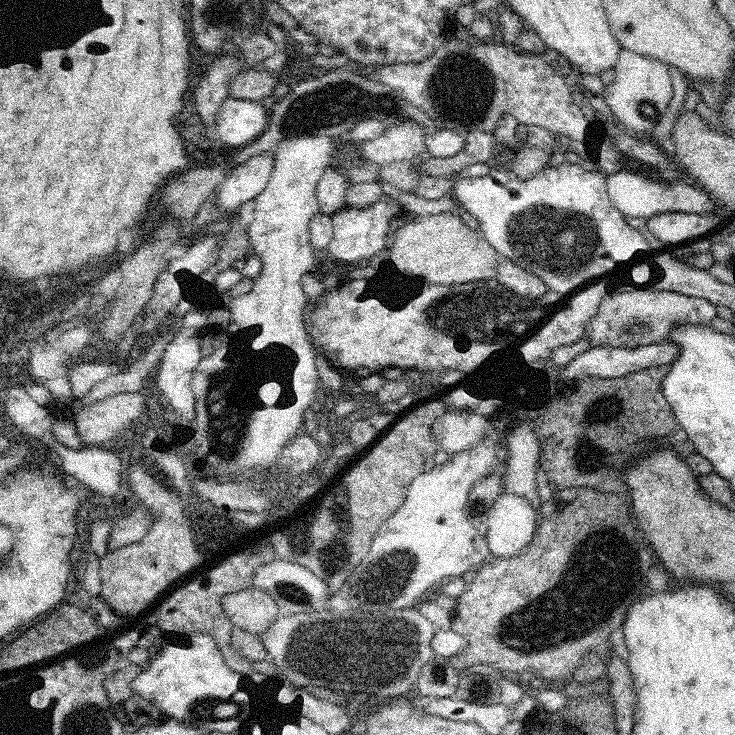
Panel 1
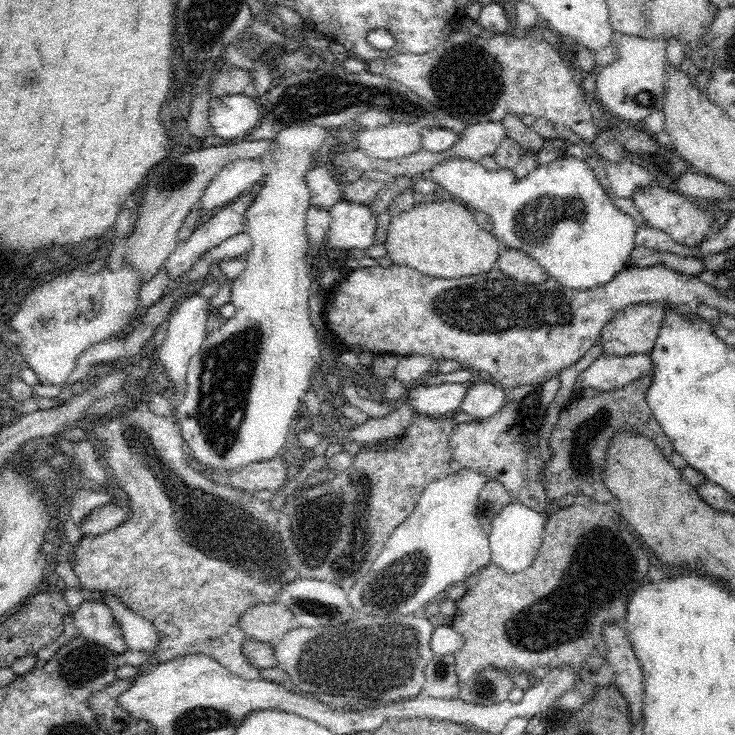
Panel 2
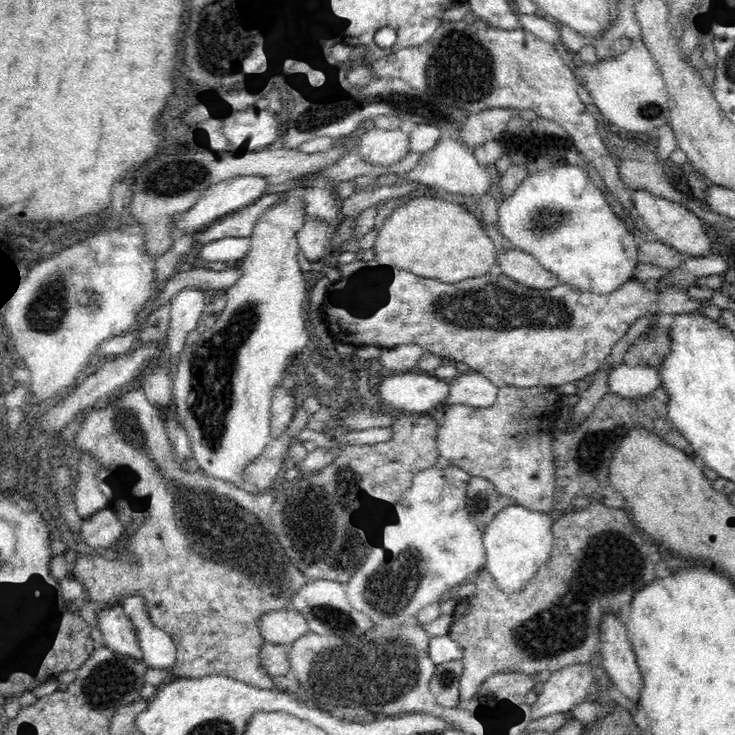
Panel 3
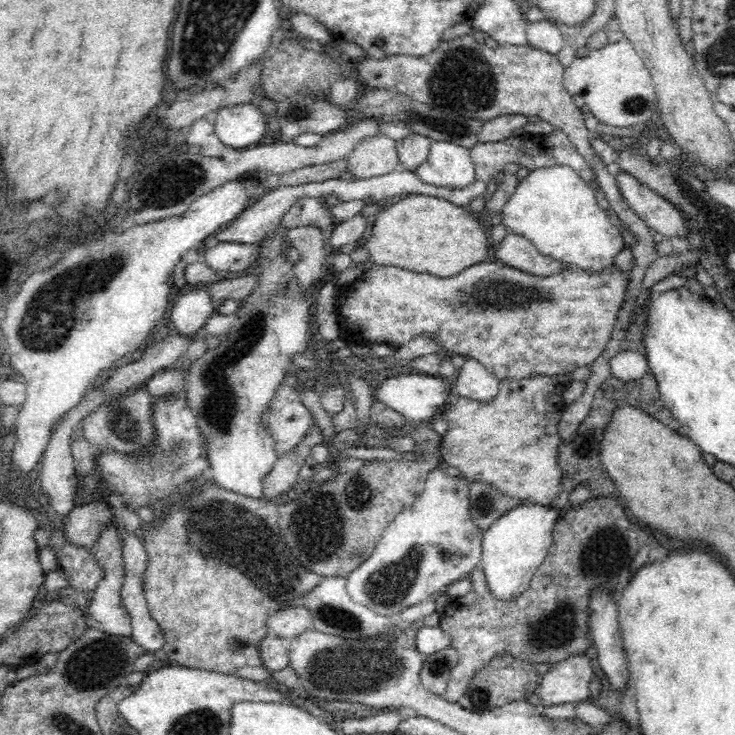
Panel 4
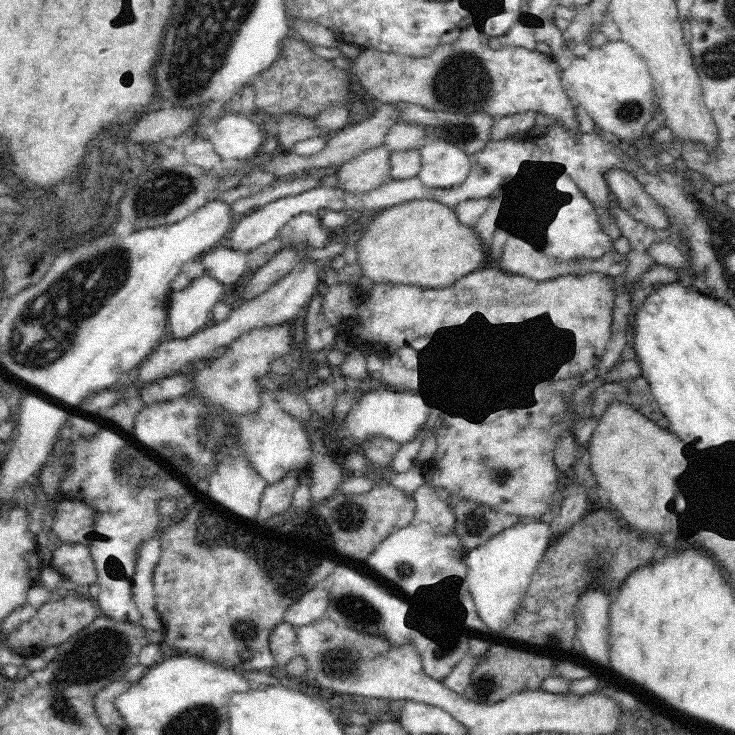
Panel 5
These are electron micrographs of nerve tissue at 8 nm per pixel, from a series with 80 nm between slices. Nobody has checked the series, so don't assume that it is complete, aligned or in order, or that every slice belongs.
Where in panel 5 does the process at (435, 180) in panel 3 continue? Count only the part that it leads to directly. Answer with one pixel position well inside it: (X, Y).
(441, 165)

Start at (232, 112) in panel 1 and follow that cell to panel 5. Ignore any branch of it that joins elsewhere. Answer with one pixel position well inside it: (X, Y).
(236, 138)

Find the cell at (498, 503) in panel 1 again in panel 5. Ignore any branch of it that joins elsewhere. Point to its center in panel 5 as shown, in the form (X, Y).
(498, 573)

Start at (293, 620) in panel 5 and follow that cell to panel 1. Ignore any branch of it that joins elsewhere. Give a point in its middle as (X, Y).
(254, 611)

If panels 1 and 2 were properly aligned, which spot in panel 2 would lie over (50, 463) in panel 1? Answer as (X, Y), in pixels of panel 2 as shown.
(42, 446)

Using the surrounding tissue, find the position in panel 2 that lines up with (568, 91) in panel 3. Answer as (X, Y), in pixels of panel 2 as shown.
(569, 92)

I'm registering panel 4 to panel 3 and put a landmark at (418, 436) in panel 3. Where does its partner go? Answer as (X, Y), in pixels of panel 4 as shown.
(427, 443)

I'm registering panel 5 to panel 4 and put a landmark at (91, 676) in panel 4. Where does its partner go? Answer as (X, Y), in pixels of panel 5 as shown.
(95, 669)

